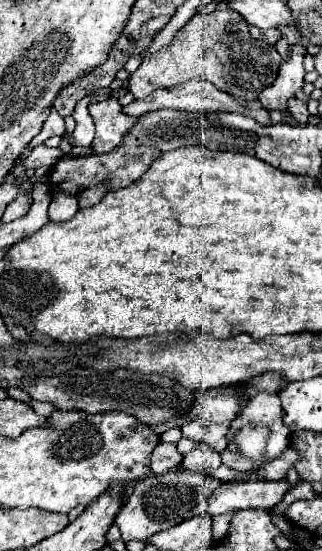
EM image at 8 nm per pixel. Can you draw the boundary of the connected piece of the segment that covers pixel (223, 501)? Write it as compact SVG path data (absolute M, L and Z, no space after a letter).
M287 479L281 481L231 481L223 483L213 497L209 497L209 513L237 513L249 507L261 507L271 511L279 505L285 493L291 489Z

